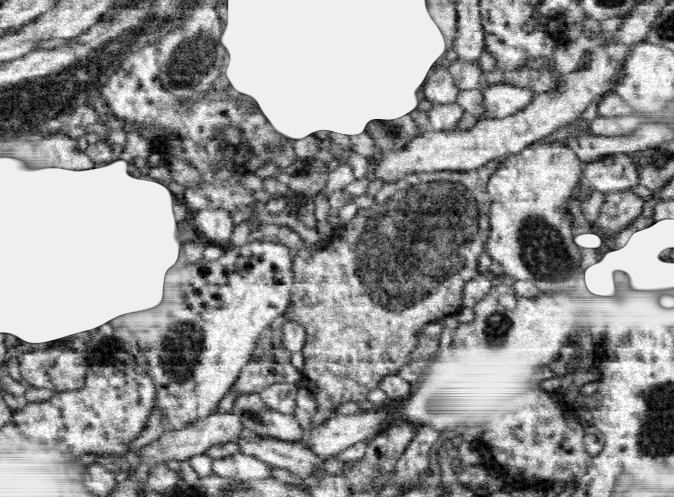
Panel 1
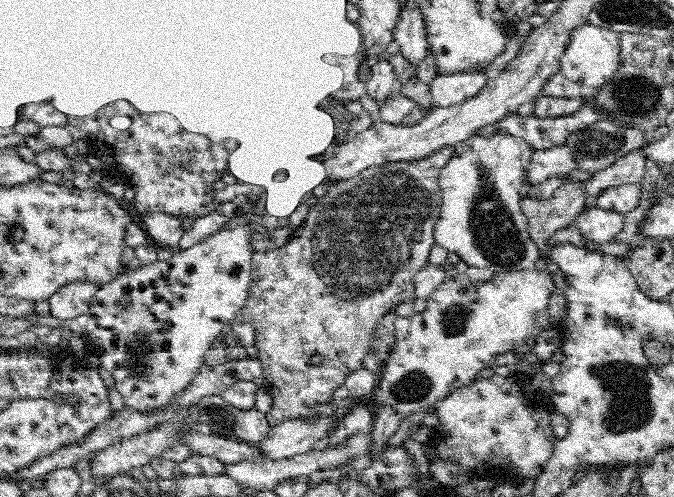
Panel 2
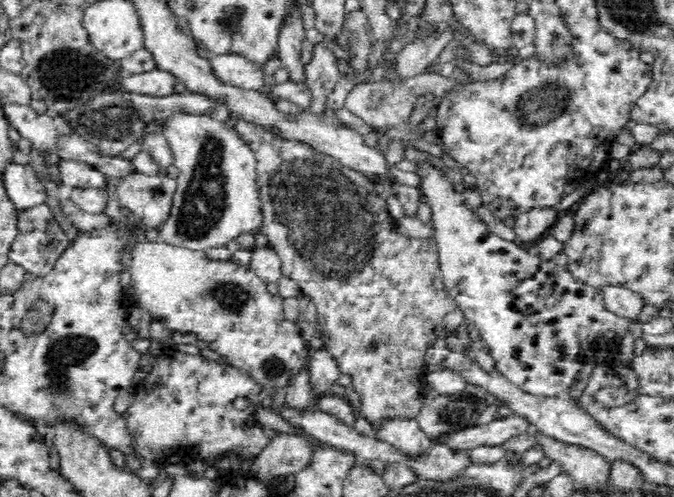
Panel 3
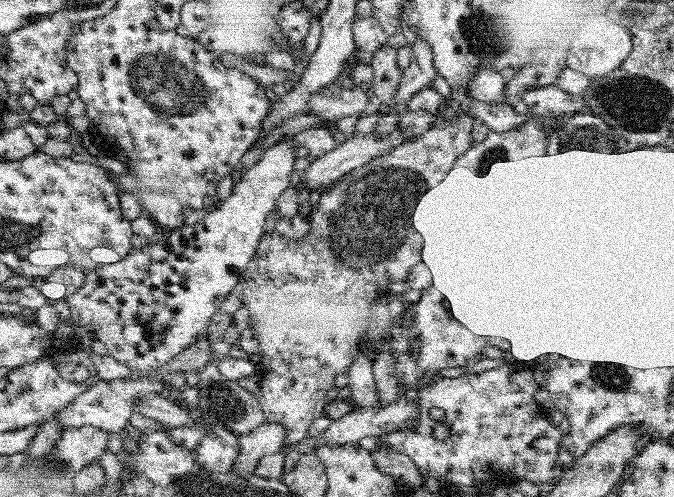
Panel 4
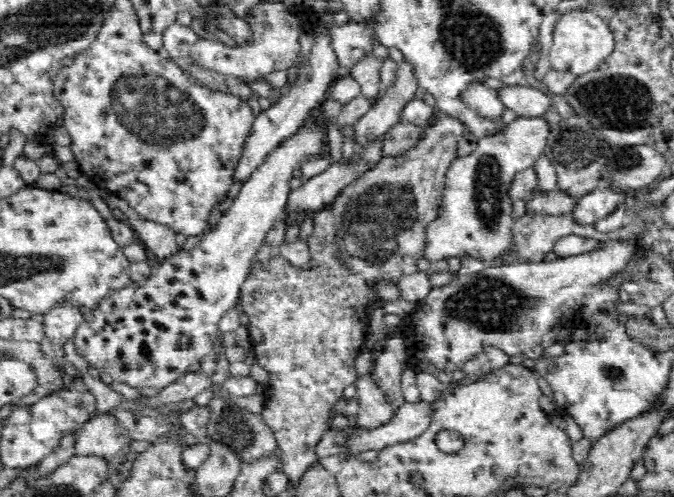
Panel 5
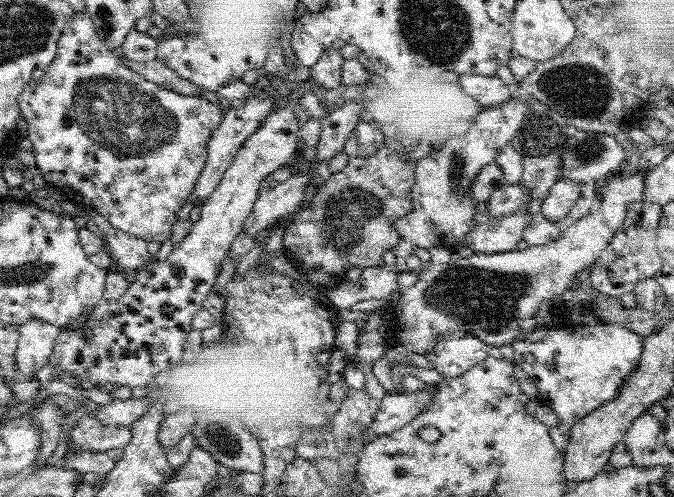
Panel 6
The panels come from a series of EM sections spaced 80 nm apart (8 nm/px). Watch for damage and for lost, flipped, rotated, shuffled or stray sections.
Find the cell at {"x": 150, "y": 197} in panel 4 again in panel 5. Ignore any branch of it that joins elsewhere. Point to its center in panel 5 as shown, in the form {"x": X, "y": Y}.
{"x": 162, "y": 242}

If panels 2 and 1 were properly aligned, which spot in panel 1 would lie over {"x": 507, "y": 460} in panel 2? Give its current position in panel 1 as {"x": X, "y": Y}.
{"x": 543, "y": 474}

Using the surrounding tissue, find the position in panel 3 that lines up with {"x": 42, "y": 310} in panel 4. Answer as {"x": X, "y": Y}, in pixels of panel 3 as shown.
{"x": 645, "y": 339}

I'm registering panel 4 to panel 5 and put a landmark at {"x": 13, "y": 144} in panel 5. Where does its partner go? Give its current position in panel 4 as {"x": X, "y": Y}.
{"x": 23, "y": 110}

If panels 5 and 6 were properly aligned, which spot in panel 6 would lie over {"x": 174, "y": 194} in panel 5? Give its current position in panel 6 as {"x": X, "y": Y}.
{"x": 144, "y": 200}

